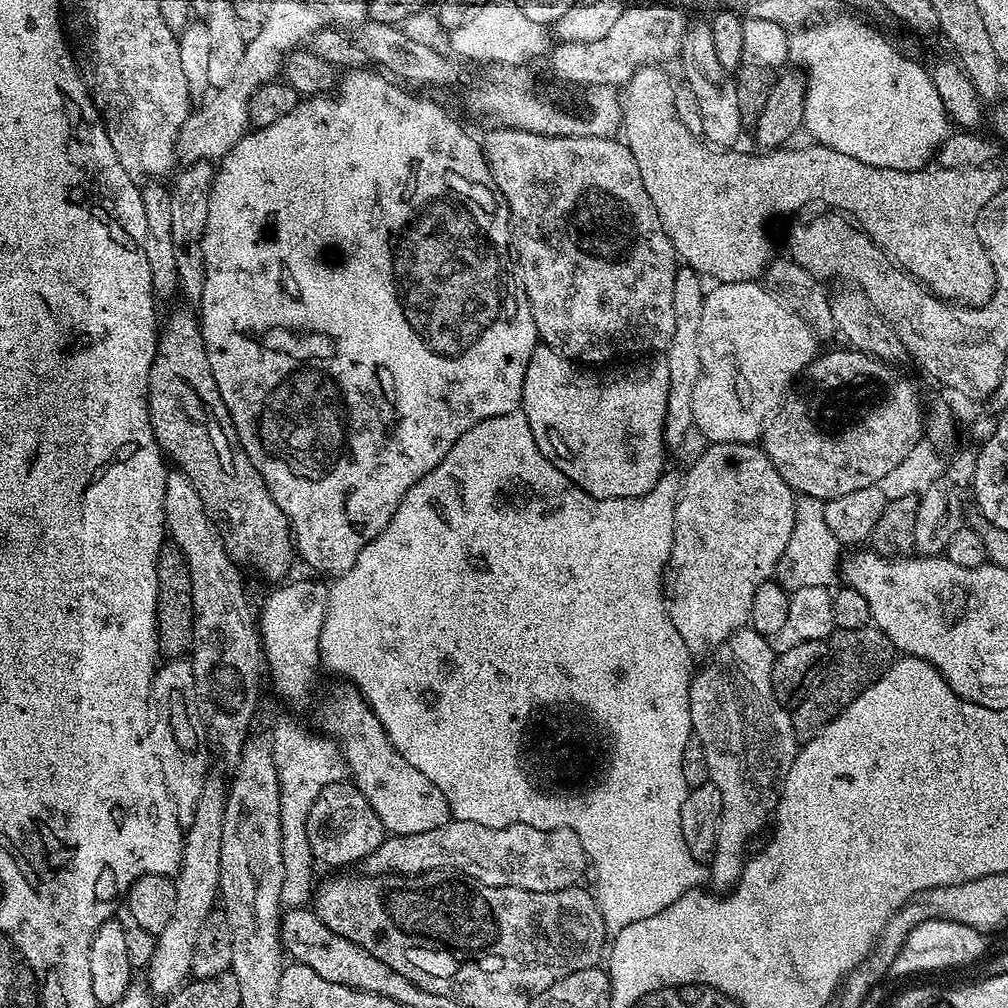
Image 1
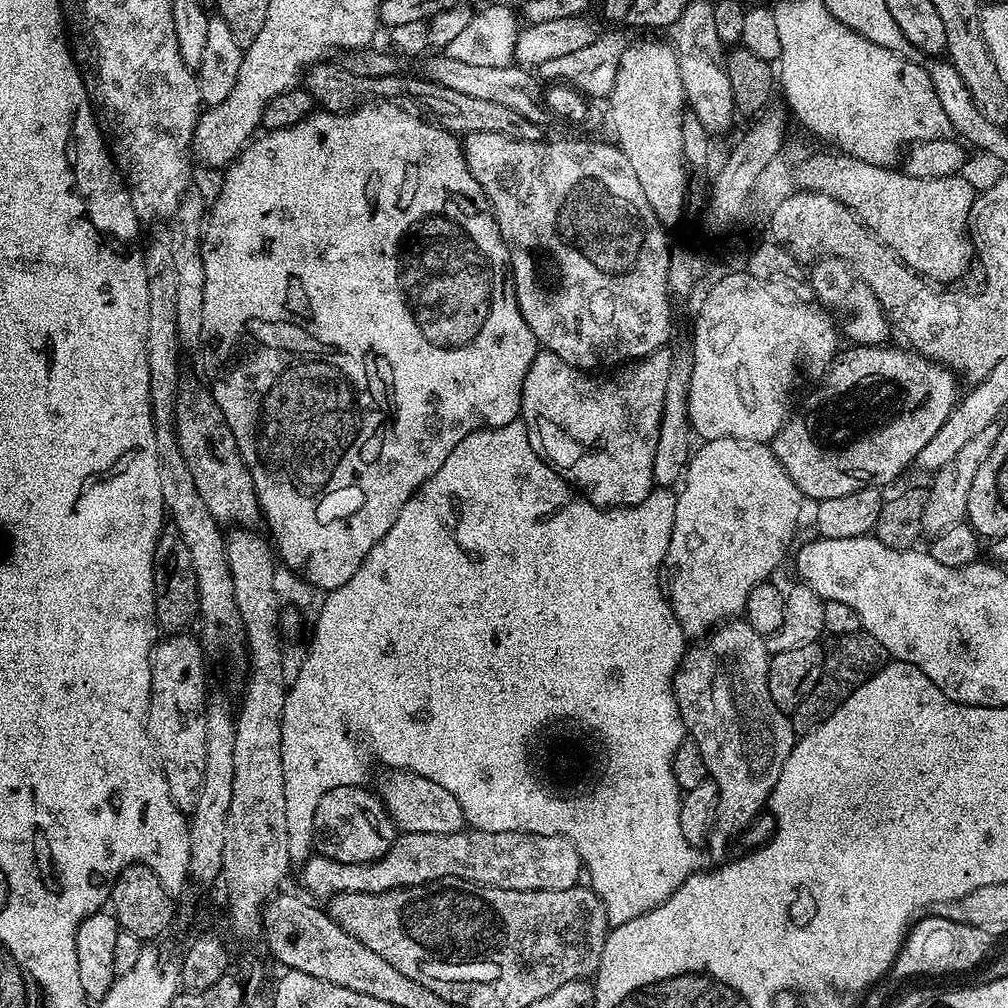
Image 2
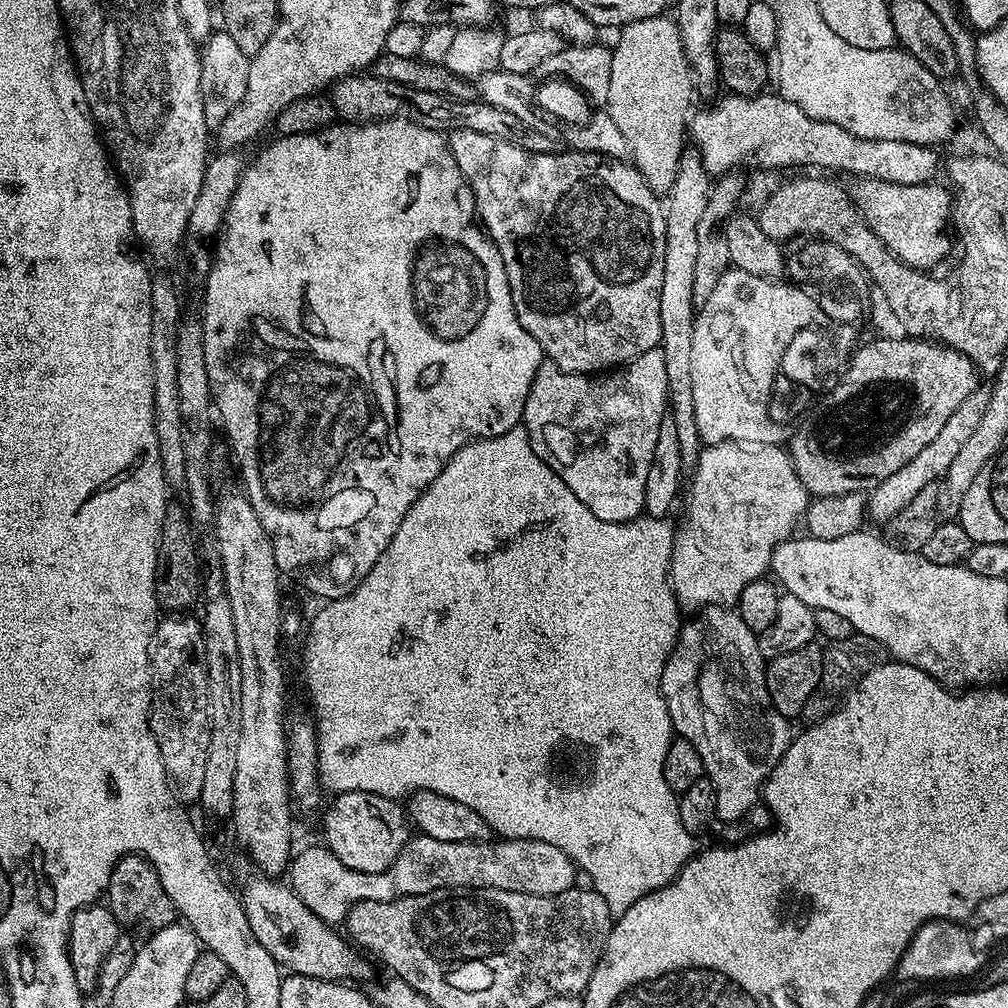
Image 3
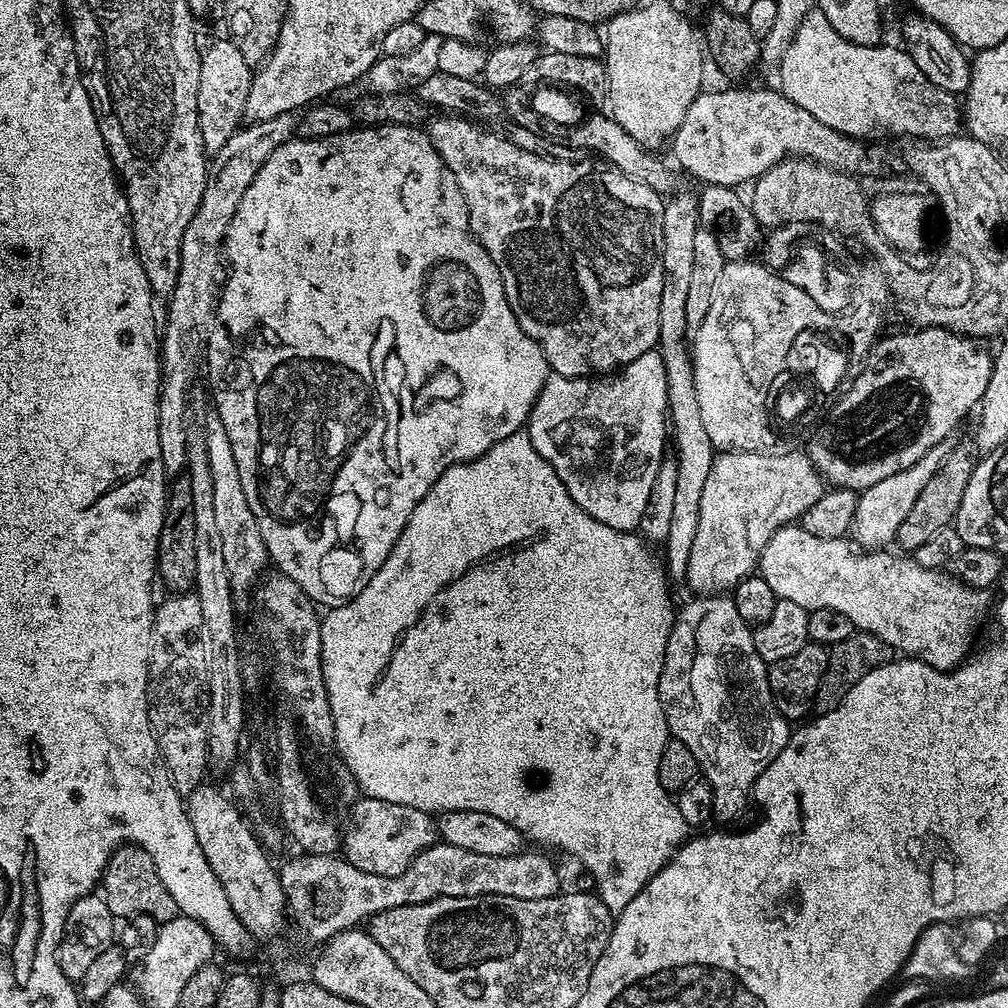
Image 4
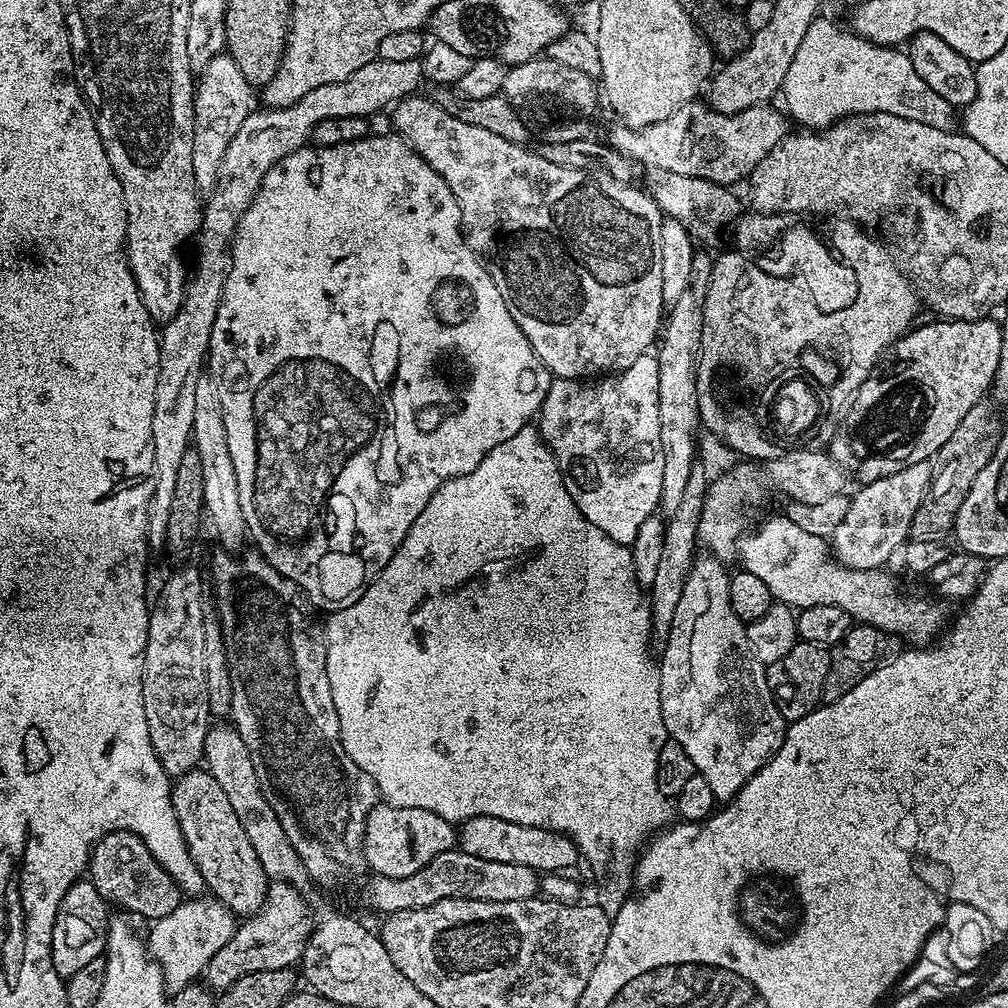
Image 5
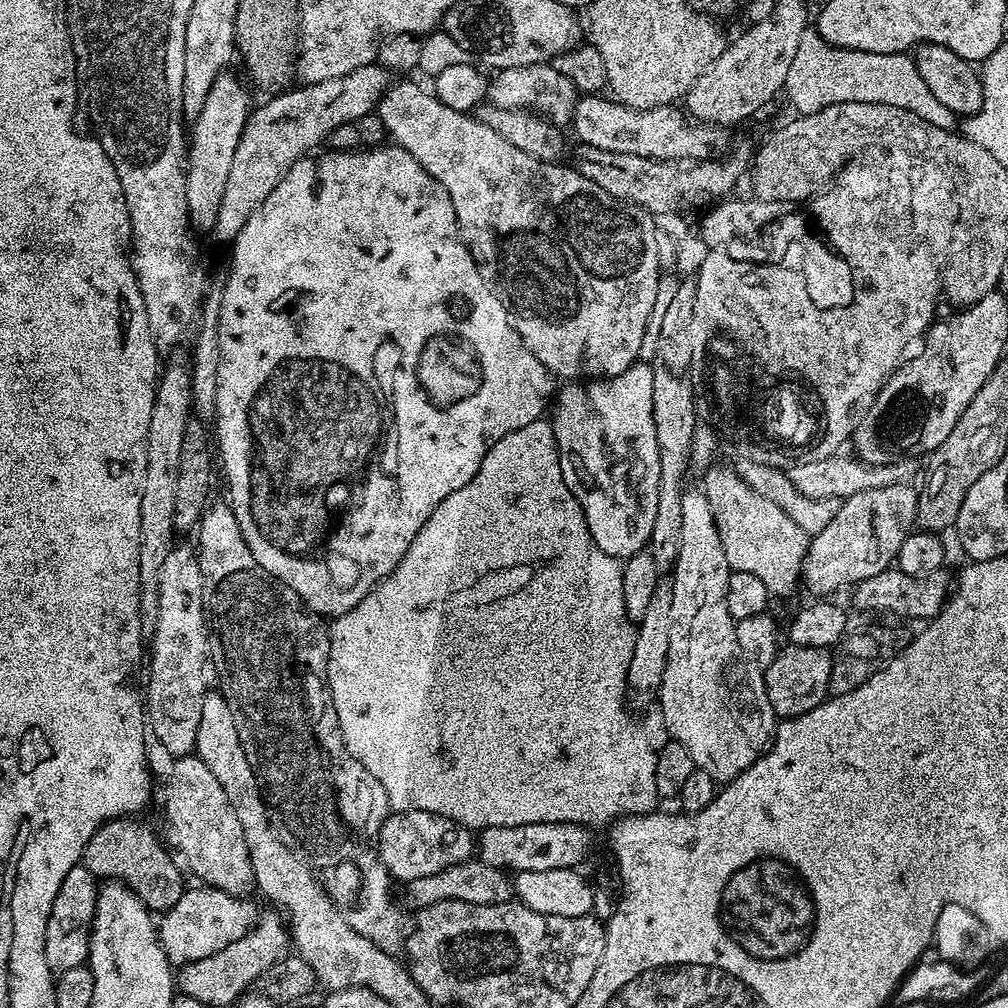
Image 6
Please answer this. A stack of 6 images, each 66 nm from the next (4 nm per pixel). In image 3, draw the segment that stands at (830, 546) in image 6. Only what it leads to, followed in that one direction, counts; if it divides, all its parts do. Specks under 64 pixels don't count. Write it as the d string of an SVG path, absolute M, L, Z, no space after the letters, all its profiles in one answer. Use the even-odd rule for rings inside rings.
M977 387L975 392L971 392L964 399L962 406L958 406L958 410L950 414L946 426L942 426L939 434L919 454L914 454L914 458L910 458L910 462L906 462L902 470L890 474L890 478L886 478L871 489L868 496L868 516L871 519L881 520L881 522L892 520L894 514L898 514L898 510L910 506L910 502L918 495L918 490L922 490L922 486L936 484L944 477L946 470L950 470L950 462L954 462L954 458L958 455L958 450L962 450L962 445L974 435L978 422L982 422L982 414L986 414L988 405L988 393L987 387Z

